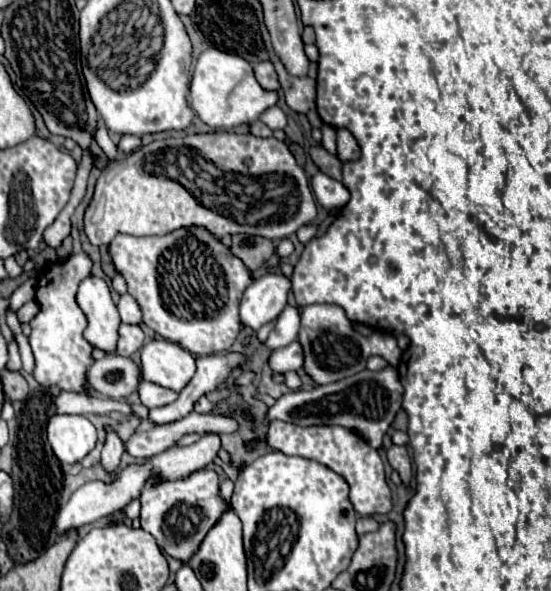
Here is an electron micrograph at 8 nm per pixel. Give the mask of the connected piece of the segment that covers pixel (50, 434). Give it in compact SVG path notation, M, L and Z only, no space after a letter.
M55 414L47 424L47 438L61 462L75 464L93 450L97 442L97 430L85 416Z

